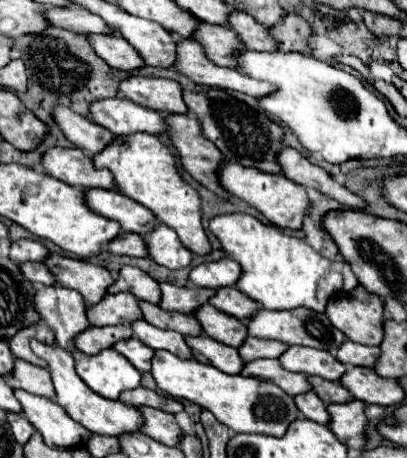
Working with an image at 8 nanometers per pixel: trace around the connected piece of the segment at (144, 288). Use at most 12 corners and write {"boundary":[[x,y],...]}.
{"boundary":[[124,266],[108,294],[132,292],[138,300],[160,302],[154,278]]}

